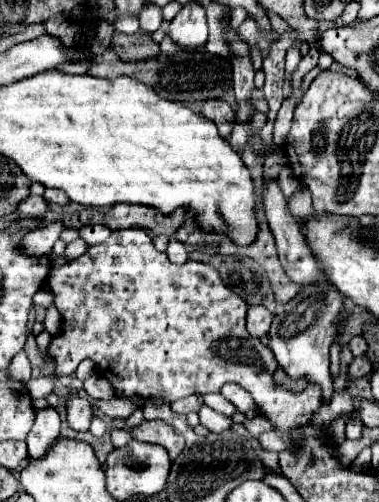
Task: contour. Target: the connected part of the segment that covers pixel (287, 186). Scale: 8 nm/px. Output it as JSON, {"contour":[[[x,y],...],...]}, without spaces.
{"contour":[[[287,165],[281,167],[281,171],[279,171],[279,175],[277,175],[277,181],[279,181],[279,187],[281,187],[281,191],[285,193],[285,197],[291,197],[293,191],[301,185],[299,179],[295,179],[295,175],[291,175],[291,171],[289,171]]]}

